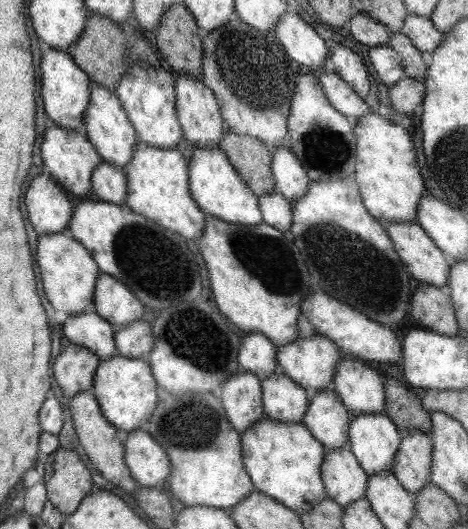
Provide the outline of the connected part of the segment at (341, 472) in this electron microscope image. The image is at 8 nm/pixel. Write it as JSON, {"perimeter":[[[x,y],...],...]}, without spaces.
{"perimeter":[[[348,446],[325,451],[321,479],[327,497],[340,504],[342,509],[365,497],[368,475]]]}

